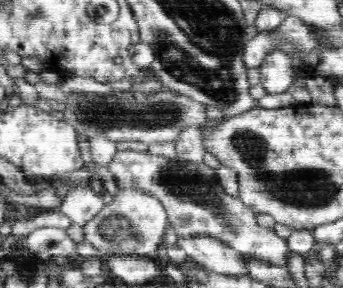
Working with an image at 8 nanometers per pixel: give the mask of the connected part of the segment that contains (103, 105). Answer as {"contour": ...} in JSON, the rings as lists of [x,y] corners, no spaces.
{"contour":[[[167,88],[148,96],[144,106],[138,109],[134,103],[119,100],[114,94],[100,98],[93,94],[69,93],[65,104],[63,120],[71,124],[77,134],[85,134],[88,137],[106,135],[114,142],[138,140],[149,146],[175,143],[186,126],[201,129],[206,128],[208,122],[206,105]]]}

